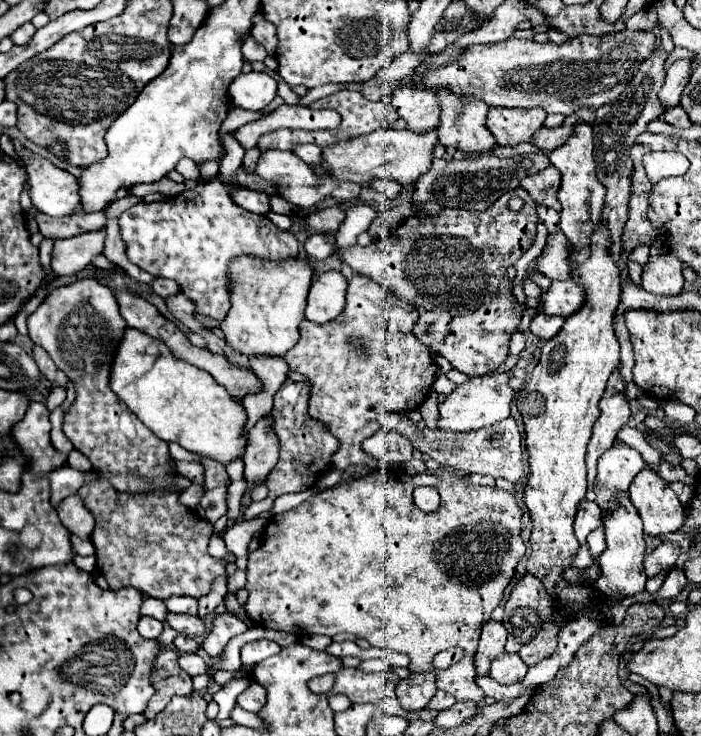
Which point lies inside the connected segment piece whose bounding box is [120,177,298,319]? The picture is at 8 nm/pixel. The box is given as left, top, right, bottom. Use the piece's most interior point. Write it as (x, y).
(190, 238)

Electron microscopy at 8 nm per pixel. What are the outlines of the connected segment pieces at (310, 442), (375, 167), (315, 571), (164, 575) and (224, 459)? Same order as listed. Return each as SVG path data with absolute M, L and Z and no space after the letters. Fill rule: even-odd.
M286 379L286 383L274 395L274 411L272 411L274 425L272 425L272 429L280 441L280 459L266 479L266 487L270 489L268 497L261 501L254 501L244 511L244 521L250 521L264 511L268 511L278 495L310 489L316 483L316 479L320 477L320 471L326 471L330 467L330 455L336 451L338 441L332 437L332 433L322 429L322 423L316 423L316 419L312 419L308 415L308 411L306 411L308 397L310 397L308 385L294 383L290 379Z
M380 129L362 137L356 137L352 141L336 143L332 147L324 149L324 163L322 169L316 173L330 173L342 181L354 181L354 183L368 183L372 177L396 181L396 183L412 183L418 179L418 175L426 173L432 163L432 149L438 141L436 131L416 135L408 129L394 131L394 129Z
M382 469L376 471L372 475L354 479L350 483L342 483L334 489L328 489L324 493L318 493L314 497L310 497L308 501L304 501L302 505L298 505L296 509L290 509L286 513L274 515L272 521L268 523L264 537L262 537L262 545L254 551L248 553L248 579L246 579L246 591L248 591L248 601L244 605L246 613L250 613L250 619L260 625L260 627L268 627L268 629L276 629L276 631L288 631L288 633L308 633L308 635L336 635L336 633L352 633L356 637L366 639L370 645L376 645L380 649L392 649L392 651L400 651L404 655L408 655L410 671L418 671L418 673L426 673L432 671L436 673L436 687L454 695L460 701L476 701L480 703L484 699L484 691L476 685L476 669L474 669L474 653L478 647L478 637L480 637L480 629L482 625L490 619L492 611L500 605L504 589L508 587L508 583L512 581L514 573L516 573L516 565L518 561L524 557L526 553L526 545L520 537L520 525L522 525L522 509L518 507L516 499L498 489L498 487L480 487L470 483L464 477L458 477L454 469L436 469L436 471L424 471L418 475L408 475L400 469ZM418 485L432 485L438 489L440 493L440 507L434 513L424 513L414 505L412 499L412 491ZM446 647L462 647L466 651L466 657L462 661L458 661L456 665L450 665L444 673L438 673L438 669L432 667L432 659L436 653L444 651Z
M96 479L80 487L78 495L96 519L90 535L98 561L96 567L106 577L110 589L132 585L158 599L172 595L200 599L210 593L212 581L224 575L226 559L208 555L208 539L214 533L214 525L188 513L178 501L181 492L158 489L158 493L116 493L108 479Z
M126 327L118 343L110 367L110 389L162 441L176 441L184 449L224 465L244 455L246 441L240 437L246 423L244 407L234 403L230 393L210 373L176 359L166 345L138 329Z

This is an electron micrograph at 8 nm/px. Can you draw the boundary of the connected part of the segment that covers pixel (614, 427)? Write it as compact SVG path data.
M614 371L608 379L604 397L600 399L600 417L594 423L592 429L592 439L588 443L588 455L586 455L586 465L588 465L588 485L594 483L596 477L596 461L598 457L612 447L616 433L622 425L626 425L630 417L630 407L624 399L624 381L620 379L618 371Z

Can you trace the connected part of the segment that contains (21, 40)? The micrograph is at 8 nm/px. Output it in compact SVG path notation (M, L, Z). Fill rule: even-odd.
M26 23L26 25L18 27L18 29L10 35L10 39L14 41L14 45L26 45L26 41L30 41L30 37L34 37L34 33L36 33L36 27L34 27L32 23Z

